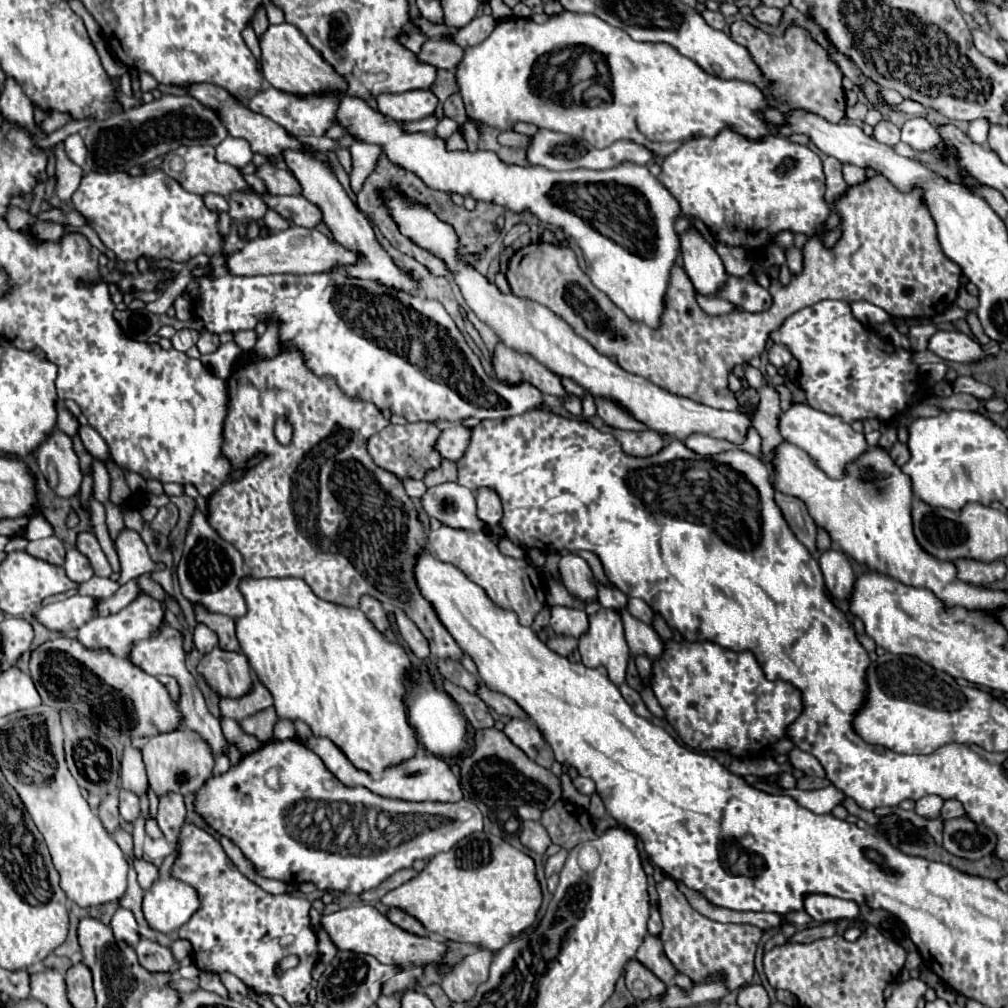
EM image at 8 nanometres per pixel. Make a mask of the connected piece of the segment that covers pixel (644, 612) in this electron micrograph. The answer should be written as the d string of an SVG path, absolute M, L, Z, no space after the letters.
M629 599L627 607L629 607L629 613L631 613L633 617L637 617L639 621L643 621L643 623L651 623L651 619L653 619L653 611L651 611L651 607L649 607L643 599Z

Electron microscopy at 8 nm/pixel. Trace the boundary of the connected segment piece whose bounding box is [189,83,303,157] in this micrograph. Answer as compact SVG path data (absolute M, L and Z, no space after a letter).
M195 83L195 85L189 87L189 95L193 99L197 99L201 105L213 109L219 115L221 123L225 125L225 129L227 129L227 133L231 137L243 137L243 139L247 139L249 145L251 145L251 149L253 149L253 153L259 153L259 155L265 155L265 157L267 155L281 157L285 149L303 149L303 143L299 143L297 139L291 139L281 125L273 123L269 117L265 117L261 113L249 111L247 105L243 105L241 101L237 101L223 87L217 87L217 85L211 85L211 83Z

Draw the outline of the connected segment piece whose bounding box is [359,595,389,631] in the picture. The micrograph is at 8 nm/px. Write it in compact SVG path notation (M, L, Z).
M363 595L361 597L361 603L359 603L359 609L369 617L369 621L379 629L379 631L385 631L389 627L389 621L387 621L387 613L383 611L381 603L377 599L373 599L371 595Z

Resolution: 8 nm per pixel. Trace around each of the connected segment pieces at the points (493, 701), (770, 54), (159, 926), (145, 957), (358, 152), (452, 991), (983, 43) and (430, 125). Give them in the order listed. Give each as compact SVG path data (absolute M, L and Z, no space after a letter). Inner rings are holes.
M483 683L479 685L479 693L477 693L491 709L495 709L499 715L507 715L507 717L517 717L517 719L527 719L527 713L513 701L509 699L507 695L501 695L501 693L495 693L495 691L489 691Z
M747 21L731 23L731 37L739 45L747 47L755 63L761 67L765 77L775 85L773 93L789 103L825 117L831 123L839 123L845 117L845 93L841 87L841 69L829 57L829 51L821 47L803 27L789 25L783 37L773 37Z
M157 879L143 895L143 915L151 929L171 933L199 909L197 893L179 879Z
M141 939L135 951L147 971L177 971L179 967L179 961L173 957L171 949L161 947L149 939Z
M357 141L357 143L353 143L349 147L349 151L351 151L351 157L353 157L351 187L353 187L355 193L359 193L363 181L375 169L382 149L378 145L371 145L371 143L365 143L365 141Z
M479 949L477 953L467 955L463 961L459 961L451 973L443 975L437 981L453 1003L465 1003L473 999L477 987L485 983L485 979L489 979L491 959L493 951Z
M979 27L971 29L971 35L973 35L975 47L977 47L983 55L991 57L991 59L997 61L997 63L1007 63L1007 49L1005 49L993 35L985 33L985 31L979 29Z
M434 115L427 117L421 121L403 123L403 131L409 131L409 133L434 133L439 120Z

